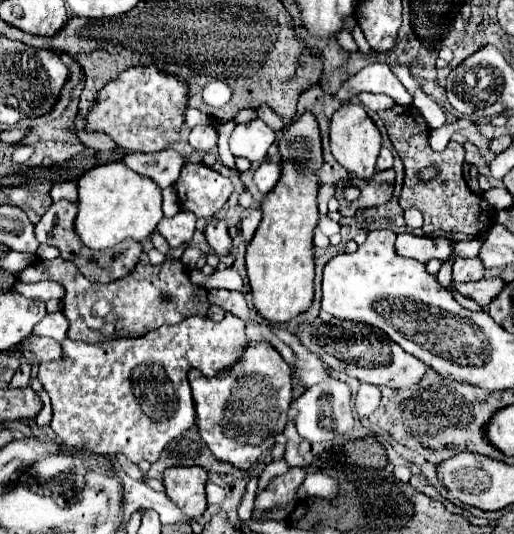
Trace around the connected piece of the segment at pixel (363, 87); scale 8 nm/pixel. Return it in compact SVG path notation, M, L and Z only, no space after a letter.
M372 62L366 68L362 68L356 76L344 82L334 96L340 102L348 102L350 98L358 96L358 92L380 92L388 94L396 104L412 104L412 94L404 88L404 84L384 62Z

